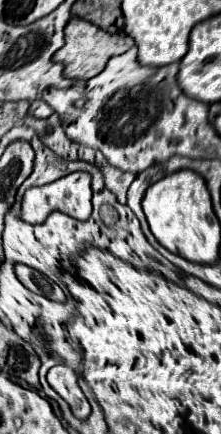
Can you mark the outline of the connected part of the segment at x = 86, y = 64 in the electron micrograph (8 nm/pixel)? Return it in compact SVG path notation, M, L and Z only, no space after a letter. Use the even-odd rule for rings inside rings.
M73 17L65 27L65 45L53 55L53 61L61 63L65 67L63 75L69 79L91 79L105 69L105 65L111 57L125 53L129 47L133 47L133 39L127 33L111 35L89 21Z

